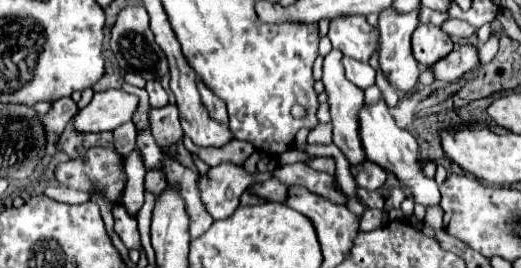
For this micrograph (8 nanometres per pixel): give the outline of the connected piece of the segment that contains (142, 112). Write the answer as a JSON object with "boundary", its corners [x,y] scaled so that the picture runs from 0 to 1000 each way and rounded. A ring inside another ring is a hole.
{"boundary":[[[236,313],[236,336],[263,358],[267,366],[267,396],[263,396],[263,418],[255,433],[255,463],[263,478],[263,493],[274,493],[274,485],[290,485],[290,463],[286,463],[286,381],[282,381],[282,343],[274,328],[259,328],[251,313]]]}

